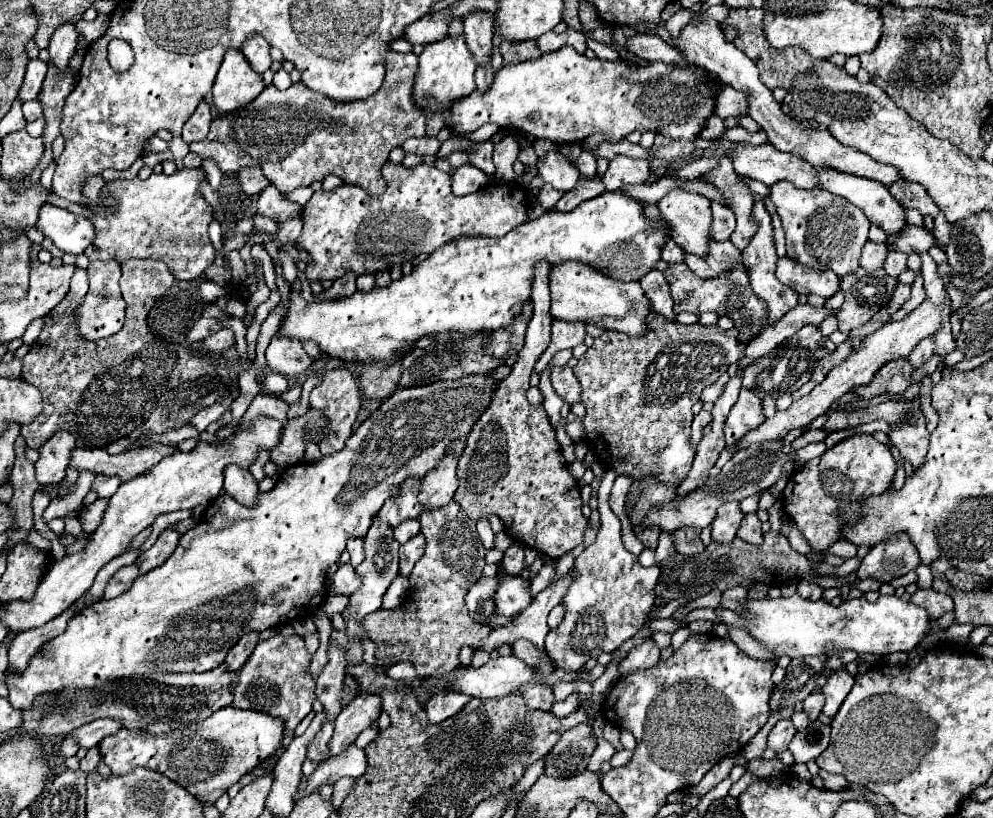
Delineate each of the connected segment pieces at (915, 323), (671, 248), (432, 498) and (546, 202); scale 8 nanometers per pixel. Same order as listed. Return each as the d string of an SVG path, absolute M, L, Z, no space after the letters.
M929 298L919 306L915 308L907 318L899 320L899 322L889 322L885 324L881 330L877 330L875 334L867 336L863 346L857 350L857 352L851 352L851 356L837 368L833 368L827 378L815 386L807 396L799 398L797 402L791 404L791 408L787 408L785 412L777 412L773 418L767 418L759 428L747 432L739 442L737 446L739 448L747 448L751 444L757 444L757 442L769 442L769 440L777 440L777 438L783 438L789 430L793 428L799 428L799 426L805 426L809 422L813 422L817 416L825 414L833 402L837 402L843 394L847 392L853 392L853 388L859 388L859 386L865 386L873 380L873 376L877 374L877 370L881 366L885 366L887 362L893 362L897 358L905 358L923 338L931 336L933 332L937 332L941 326L941 310L929 302Z
M669 240L665 246L663 246L663 260L669 262L669 264L679 264L679 262L685 262L685 252L673 242Z
M459 440L453 444L453 448L445 454L445 458L439 462L439 466L435 470L431 470L425 480L421 482L421 490L417 500L421 502L421 506L425 510L433 510L433 508L441 508L447 506L459 486L455 470L457 470L457 462L463 454L465 442Z
M545 184L543 190L541 190L541 194L539 194L539 204L541 204L545 210L553 210L553 206L557 204L557 200L559 200L561 196L563 196L561 190L555 190L553 186Z

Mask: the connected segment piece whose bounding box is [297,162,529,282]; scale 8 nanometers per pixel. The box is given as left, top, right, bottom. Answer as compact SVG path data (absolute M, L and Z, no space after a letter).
M387 162L383 166L383 176L387 182L385 194L379 198L371 198L365 190L357 186L339 186L333 192L319 190L311 196L305 204L301 218L303 218L303 232L297 240L301 248L309 252L309 262L305 268L305 276L309 282L315 280L331 280L339 278L341 270L353 270L357 276L361 274L375 274L379 270L391 268L393 264L403 264L413 260L419 254L433 254L439 246L455 240L459 236L505 236L515 226L527 222L527 196L523 186L517 182L497 184L491 182L479 192L467 196L451 194L451 178L447 172L437 170L429 164L417 164L415 168L405 168L403 164Z

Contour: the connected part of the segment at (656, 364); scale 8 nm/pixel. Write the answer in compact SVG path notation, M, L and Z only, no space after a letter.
M651 312L649 318L647 318L647 328L649 332L643 336L643 338L629 338L621 332L613 332L613 330L605 330L595 342L593 346L577 360L573 372L583 388L583 394L581 394L581 400L583 400L583 406L587 408L587 416L583 418L583 426L585 426L585 432L587 432L587 438L589 442L595 442L595 444L601 444L601 462L603 466L607 468L615 468L617 474L629 474L633 478L633 482L641 480L643 476L647 474L657 474L657 478L669 486L679 486L685 476L689 474L691 470L691 464L693 464L693 458L695 458L695 448L691 446L689 442L689 436L691 436L691 422L693 422L693 412L691 412L691 406L699 400L699 394L705 386L713 384L721 374L727 372L727 366L729 364L737 364L741 360L741 354L745 350L745 344L739 340L739 334L741 334L741 328L733 328L733 330L721 330L719 326L701 326L701 324L693 324L693 326L685 326L685 324L677 324L677 322L669 322L665 320L661 314L657 312Z

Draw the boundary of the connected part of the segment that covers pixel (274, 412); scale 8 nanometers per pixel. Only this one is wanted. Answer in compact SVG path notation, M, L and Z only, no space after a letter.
M257 394L251 402L251 406L247 408L247 412L243 414L243 420L245 422L253 422L259 414L267 414L267 416L273 416L281 422L287 420L287 402L279 400L277 396L269 396L269 394Z

